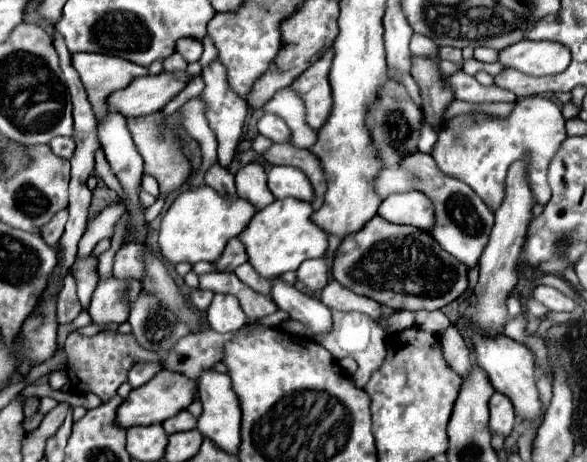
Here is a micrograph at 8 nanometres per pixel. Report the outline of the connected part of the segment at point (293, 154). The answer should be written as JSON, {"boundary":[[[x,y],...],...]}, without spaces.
{"boundary":[[[272,144],[272,148],[268,148],[262,154],[264,162],[270,166],[276,164],[286,164],[286,166],[294,166],[298,170],[302,170],[312,188],[314,188],[314,208],[320,208],[322,200],[324,200],[324,192],[326,192],[326,184],[324,184],[324,172],[320,168],[320,160],[316,160],[316,156],[312,156],[312,152],[304,150],[304,148],[296,148],[292,144]]]}

